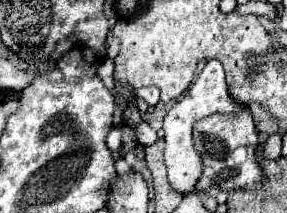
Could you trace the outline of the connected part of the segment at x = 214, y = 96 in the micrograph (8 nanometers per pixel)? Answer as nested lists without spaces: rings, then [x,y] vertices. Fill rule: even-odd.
[[[208,60],[206,68],[198,76],[198,80],[190,86],[190,90],[176,102],[176,106],[164,118],[164,140],[166,140],[164,164],[168,168],[170,186],[176,192],[190,194],[194,190],[200,174],[202,174],[202,158],[200,158],[200,152],[194,148],[194,142],[192,142],[192,130],[194,130],[196,120],[212,116],[212,114],[234,114],[236,116],[244,108],[248,108],[248,106],[236,102],[230,96],[224,74],[220,74],[220,62]]]

